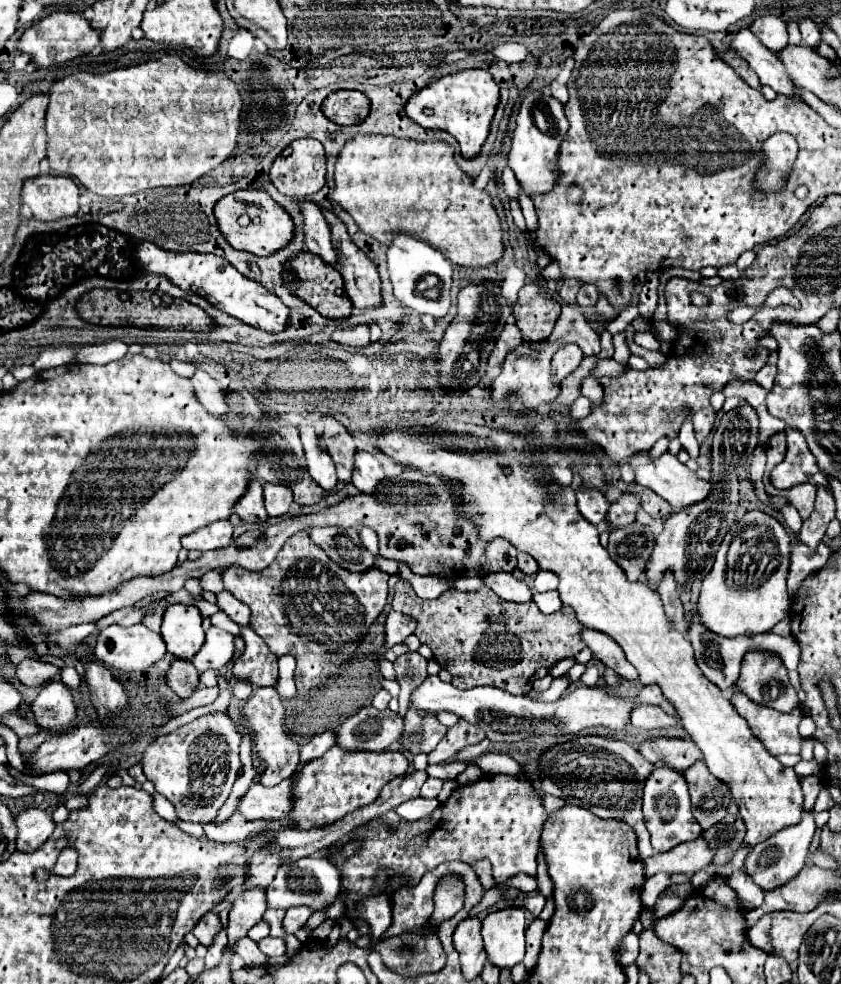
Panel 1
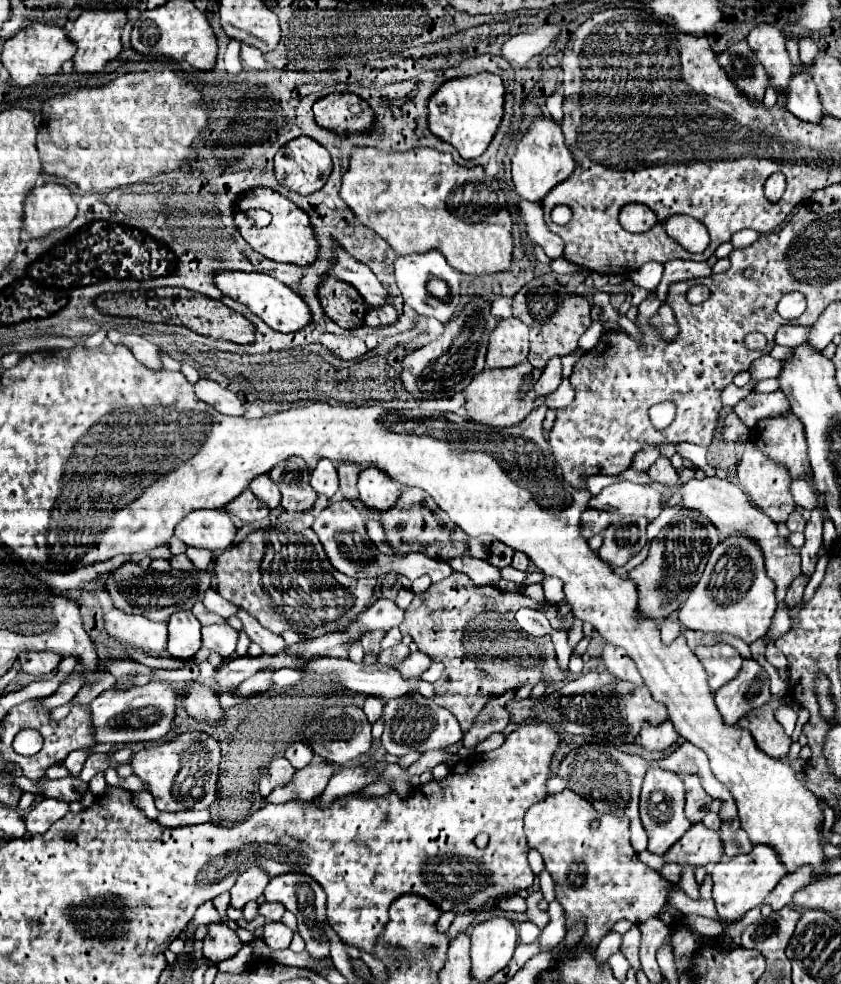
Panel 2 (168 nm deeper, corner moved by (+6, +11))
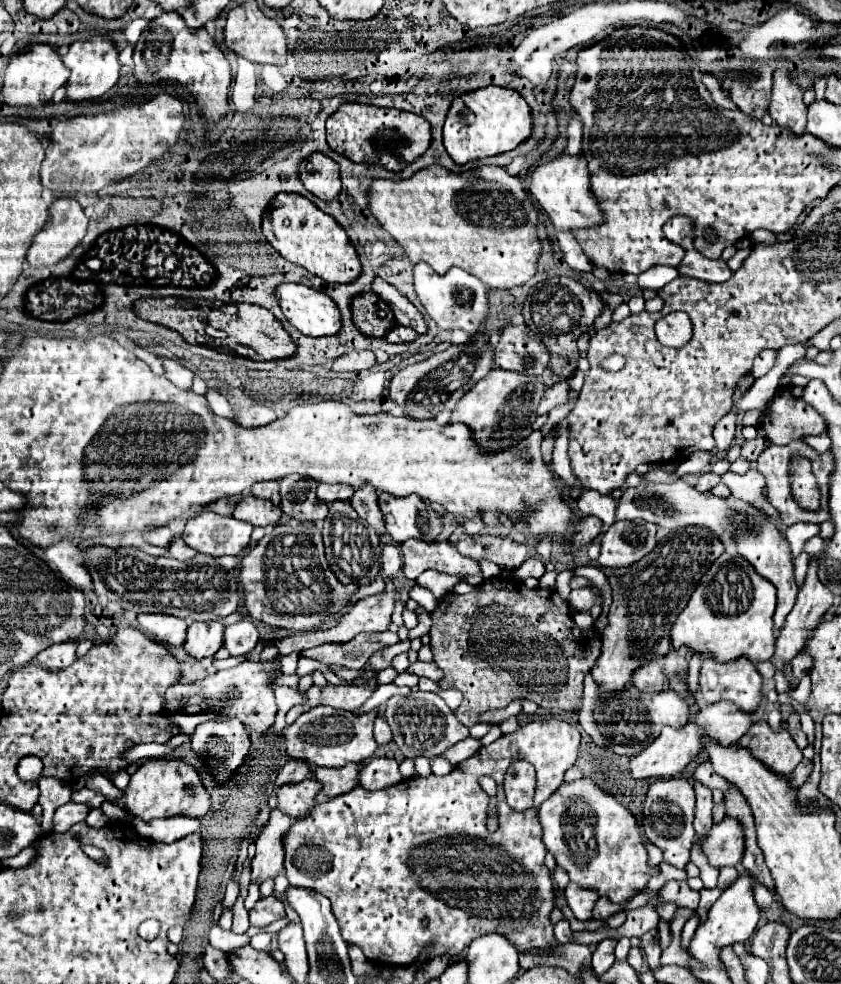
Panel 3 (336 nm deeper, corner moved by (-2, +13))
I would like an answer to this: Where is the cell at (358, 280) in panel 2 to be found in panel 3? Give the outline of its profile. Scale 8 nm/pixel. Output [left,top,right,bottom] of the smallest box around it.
[372,278,426,334]

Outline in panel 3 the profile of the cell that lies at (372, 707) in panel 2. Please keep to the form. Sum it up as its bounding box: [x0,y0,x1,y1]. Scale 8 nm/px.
[374,718,392,744]

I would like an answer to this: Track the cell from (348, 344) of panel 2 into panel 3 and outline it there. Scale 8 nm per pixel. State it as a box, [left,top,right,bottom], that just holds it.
[332,350,376,372]

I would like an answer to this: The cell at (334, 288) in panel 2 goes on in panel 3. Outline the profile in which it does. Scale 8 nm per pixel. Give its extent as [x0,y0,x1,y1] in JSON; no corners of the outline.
[350,292,396,336]

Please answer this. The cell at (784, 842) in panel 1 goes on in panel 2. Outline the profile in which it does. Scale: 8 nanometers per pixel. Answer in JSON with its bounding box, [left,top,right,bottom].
[712,846,786,924]

